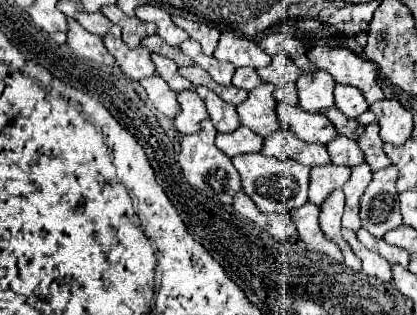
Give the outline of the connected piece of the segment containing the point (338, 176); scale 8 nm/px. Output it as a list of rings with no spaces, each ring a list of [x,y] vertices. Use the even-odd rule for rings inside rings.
[[[321,165],[321,167],[311,167],[311,177],[309,177],[309,201],[315,205],[321,205],[325,197],[343,187],[345,181],[349,179],[351,169],[343,165]]]

